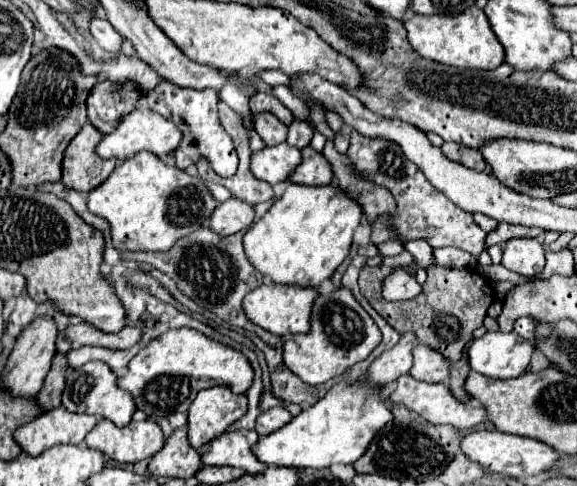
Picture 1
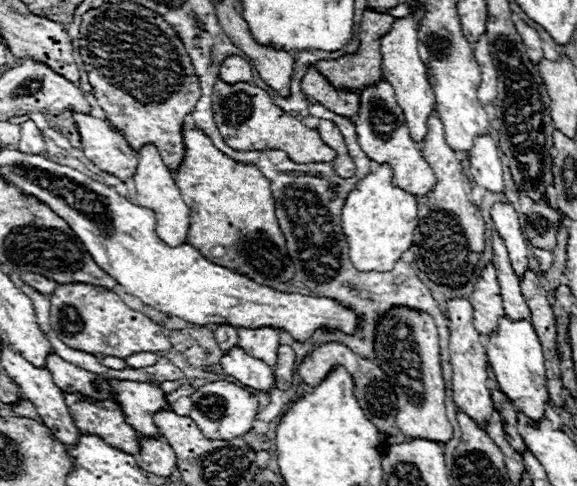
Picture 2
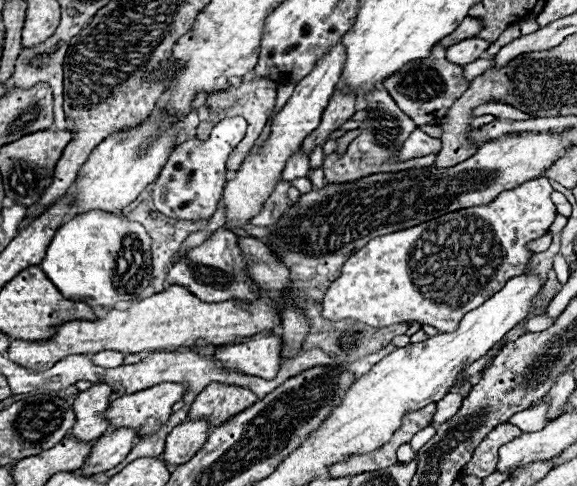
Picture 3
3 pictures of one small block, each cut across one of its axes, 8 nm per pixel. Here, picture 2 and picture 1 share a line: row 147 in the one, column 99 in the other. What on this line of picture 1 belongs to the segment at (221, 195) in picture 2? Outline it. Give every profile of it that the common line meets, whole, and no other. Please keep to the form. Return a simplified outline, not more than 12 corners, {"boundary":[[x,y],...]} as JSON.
{"boundary":[[152,152],[90,192],[116,248],[168,250],[208,226],[202,178]]}

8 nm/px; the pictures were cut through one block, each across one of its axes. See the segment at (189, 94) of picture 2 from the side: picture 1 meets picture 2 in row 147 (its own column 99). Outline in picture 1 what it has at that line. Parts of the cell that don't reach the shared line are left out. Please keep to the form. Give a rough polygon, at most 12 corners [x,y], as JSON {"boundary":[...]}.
{"boundary":[[86,122],[62,162],[68,188],[90,192],[118,160],[96,154],[100,130]]}

